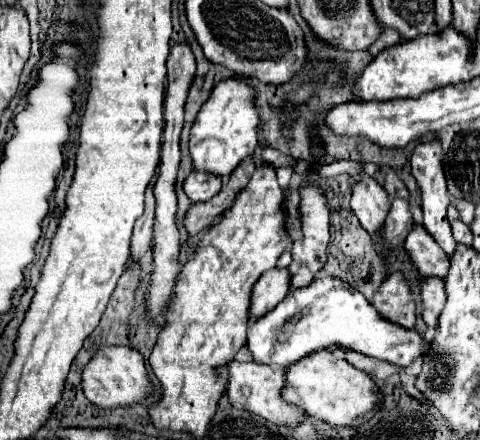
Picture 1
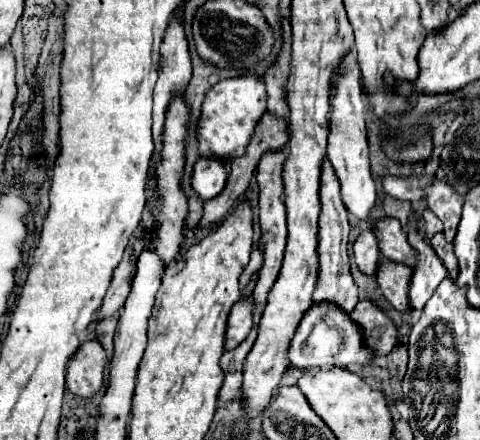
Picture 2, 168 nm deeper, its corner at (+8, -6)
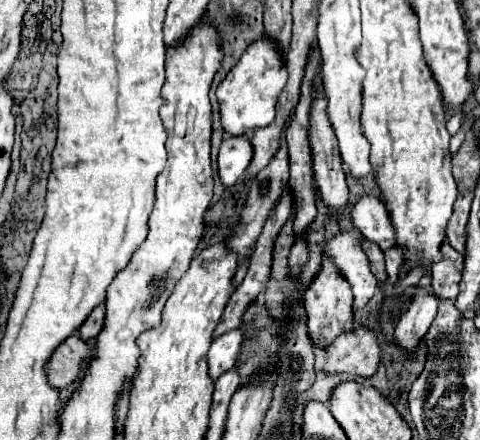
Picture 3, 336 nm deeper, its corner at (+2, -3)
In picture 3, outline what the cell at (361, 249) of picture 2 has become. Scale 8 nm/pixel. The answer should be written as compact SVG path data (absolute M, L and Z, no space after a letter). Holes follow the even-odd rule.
M356 229L340 231L328 241L324 249L324 253L332 255L340 265L338 271L342 271L342 275L346 275L346 279L350 281L354 291L354 309L366 307L378 287L378 281L370 271L370 261L362 247L362 239L364 237Z

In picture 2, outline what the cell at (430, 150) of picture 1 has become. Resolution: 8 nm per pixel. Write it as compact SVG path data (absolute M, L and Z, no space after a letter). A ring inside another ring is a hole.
M416 216L408 224L408 244L416 250L416 262L412 266L408 288L408 306L412 310L422 310L440 282L446 278L446 268L432 252L432 246L424 242L424 234L416 230Z

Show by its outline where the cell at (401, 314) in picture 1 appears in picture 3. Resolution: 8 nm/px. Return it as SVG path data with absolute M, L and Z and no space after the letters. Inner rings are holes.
M360 325L352 331L342 333L324 351L326 371L352 373L358 377L370 377L376 373L380 363L380 343L374 329Z

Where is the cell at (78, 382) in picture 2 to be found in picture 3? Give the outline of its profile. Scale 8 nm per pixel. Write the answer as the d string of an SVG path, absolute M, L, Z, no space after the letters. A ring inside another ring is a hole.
M78 333L70 335L62 347L54 353L54 359L50 359L48 375L50 375L50 385L64 389L74 385L80 375L82 375L82 365L90 359L92 347L88 341L84 341Z

